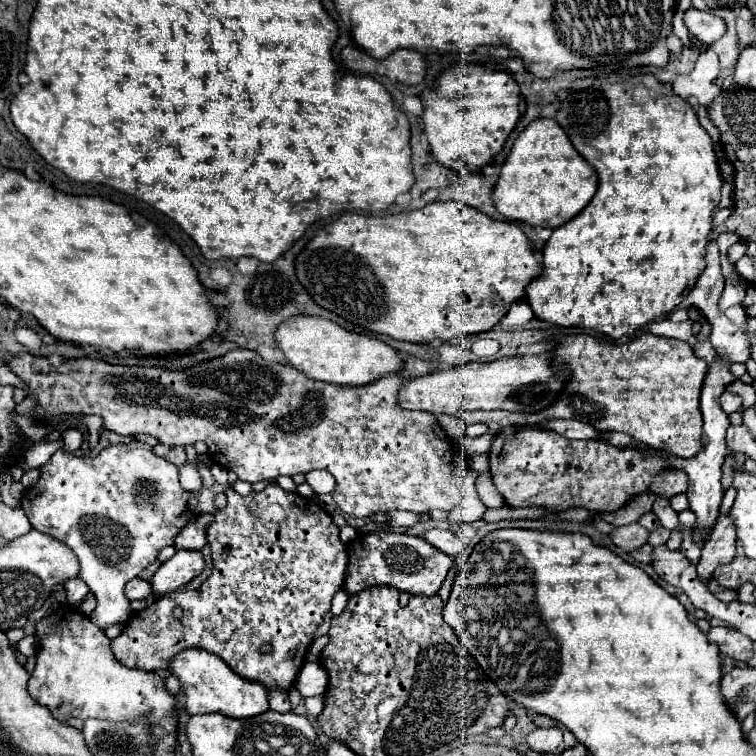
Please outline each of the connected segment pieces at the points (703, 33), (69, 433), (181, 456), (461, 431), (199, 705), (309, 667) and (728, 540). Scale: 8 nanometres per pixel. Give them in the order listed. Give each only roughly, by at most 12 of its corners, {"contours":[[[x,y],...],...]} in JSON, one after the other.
{"contours":[[[685,11],[689,33],[711,45],[727,31],[721,17],[707,11]],[[79,429],[63,431],[63,449],[73,453],[81,447]],[[155,445],[153,453],[173,465],[183,465],[187,455],[183,447]],[[437,415],[439,425],[455,439],[465,437],[465,425],[451,415]],[[201,649],[181,651],[185,709],[245,719],[269,711],[269,691]],[[305,663],[295,687],[303,697],[323,695],[327,673],[319,663]],[[721,515],[697,563],[709,581],[717,565],[735,557],[735,523]]]}

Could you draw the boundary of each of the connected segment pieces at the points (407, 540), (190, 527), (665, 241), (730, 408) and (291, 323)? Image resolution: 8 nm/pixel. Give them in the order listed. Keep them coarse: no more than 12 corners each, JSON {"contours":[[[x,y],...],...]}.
{"contours":[[[369,533],[345,591],[437,595],[451,557],[421,537]],[[213,515],[193,517],[175,537],[177,549],[201,551]],[[653,75],[555,115],[599,189],[535,317],[619,341],[705,269],[721,174]],[[725,391],[721,395],[721,407],[725,413],[741,409],[741,397]],[[289,317],[277,347],[311,379],[361,387],[403,369],[387,343]]]}

